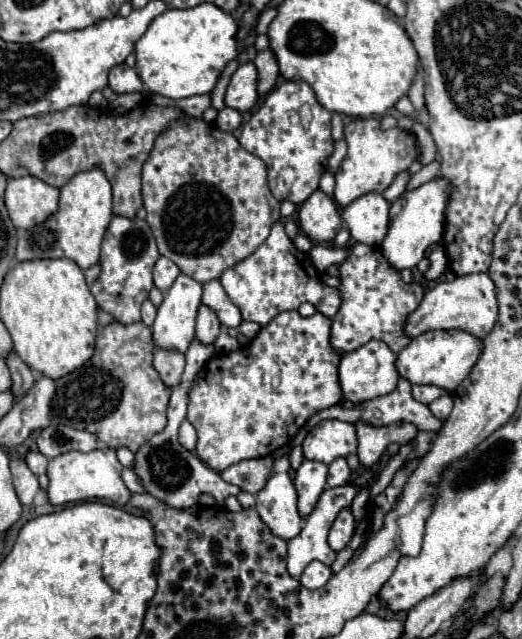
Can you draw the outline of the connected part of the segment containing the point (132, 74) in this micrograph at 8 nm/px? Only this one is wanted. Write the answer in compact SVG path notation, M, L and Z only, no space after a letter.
M125 63L117 65L115 69L111 69L111 73L109 73L109 87L115 93L135 93L135 91L143 91L145 89L139 73L135 69L127 67Z

